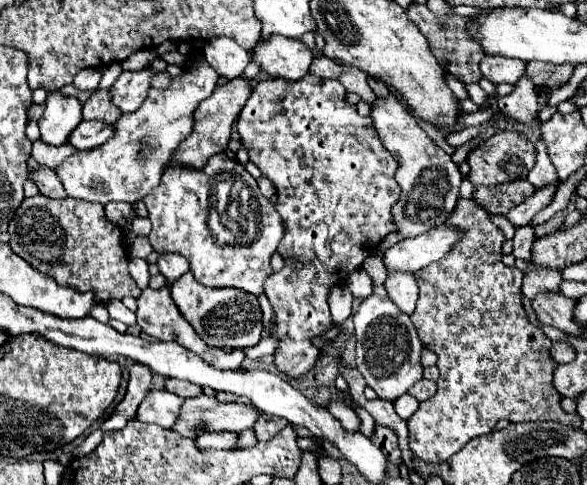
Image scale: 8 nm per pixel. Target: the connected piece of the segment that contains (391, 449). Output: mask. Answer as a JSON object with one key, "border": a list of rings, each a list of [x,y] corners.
{"border":[[[377,427],[375,435],[373,435],[373,443],[377,447],[381,447],[381,451],[385,453],[385,457],[389,459],[389,463],[401,463],[401,451],[397,447],[397,433],[391,427]]]}

